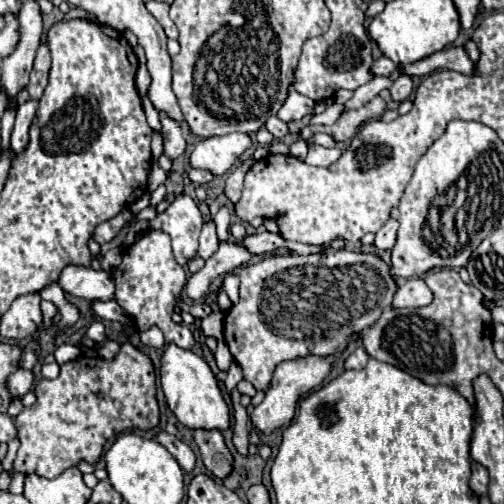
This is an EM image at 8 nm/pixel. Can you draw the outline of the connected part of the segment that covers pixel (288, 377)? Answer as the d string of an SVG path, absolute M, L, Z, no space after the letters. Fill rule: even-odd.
M340 352L338 354L330 354L330 356L314 356L314 354L308 354L304 358L296 358L296 360L278 364L276 370L274 370L274 378L270 382L270 388L266 390L264 402L258 404L254 408L254 412L252 412L254 426L258 430L262 430L264 434L270 434L270 432L274 432L280 426L288 426L292 422L292 418L294 418L298 398L302 394L306 394L308 390L312 390L314 386L322 384L322 380L330 374L330 368L338 360L338 356L340 356Z

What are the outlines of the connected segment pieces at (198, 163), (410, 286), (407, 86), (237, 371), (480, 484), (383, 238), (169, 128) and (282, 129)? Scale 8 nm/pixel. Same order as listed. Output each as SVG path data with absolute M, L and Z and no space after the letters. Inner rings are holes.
M232 132L218 138L206 138L196 144L190 164L192 168L210 170L214 176L228 172L240 156L252 148L252 138L248 134Z
M422 278L406 280L394 296L396 308L418 308L418 306L428 306L430 302L432 302L432 290L426 286Z
M398 76L398 78L394 80L392 88L390 88L392 100L394 100L394 102L406 100L406 98L412 94L412 88L414 88L414 84L412 84L412 78L410 78L410 76Z
M233 361L227 372L227 377L224 381L227 392L230 392L237 387L238 383L243 379L243 373L240 366Z
M472 460L472 476L470 476L470 488L478 494L478 496L482 496L482 494L486 494L486 490L488 490L488 470L480 464L480 462L474 462Z
M390 218L378 232L376 232L376 240L374 246L378 250L390 250L396 244L396 232L398 232L398 222L394 218Z
M160 114L160 120L162 120L162 138L164 138L164 154L170 158L170 160L176 160L178 156L184 154L186 150L186 140L182 136L182 128L178 122L170 120L168 116Z
M272 116L272 118L266 122L266 128L268 128L278 140L282 140L282 138L288 134L288 124L282 122L278 116Z

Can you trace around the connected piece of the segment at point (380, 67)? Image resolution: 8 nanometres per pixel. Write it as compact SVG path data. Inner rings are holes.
M382 56L380 60L376 60L374 66L372 66L372 72L374 72L376 76L392 76L396 70L398 70L398 64L392 62L392 60L386 58L386 56Z

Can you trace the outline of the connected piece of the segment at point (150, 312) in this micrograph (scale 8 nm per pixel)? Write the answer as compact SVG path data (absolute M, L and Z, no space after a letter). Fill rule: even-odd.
M150 230L138 242L128 246L124 250L122 264L112 272L112 278L116 282L116 302L128 312L140 332L148 330L150 326L158 326L164 332L166 344L176 344L180 348L192 350L192 332L184 326L174 324L170 318L176 306L176 298L186 284L186 272L172 256L170 236L166 232Z

